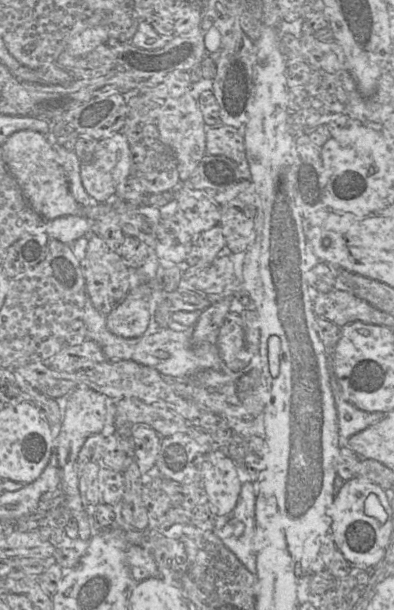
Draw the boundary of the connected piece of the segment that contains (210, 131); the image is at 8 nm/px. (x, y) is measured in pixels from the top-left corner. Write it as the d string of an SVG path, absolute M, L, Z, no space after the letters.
M220 124L207 127L206 155L223 155L230 158L236 163L240 178L251 181L244 136L231 126Z

